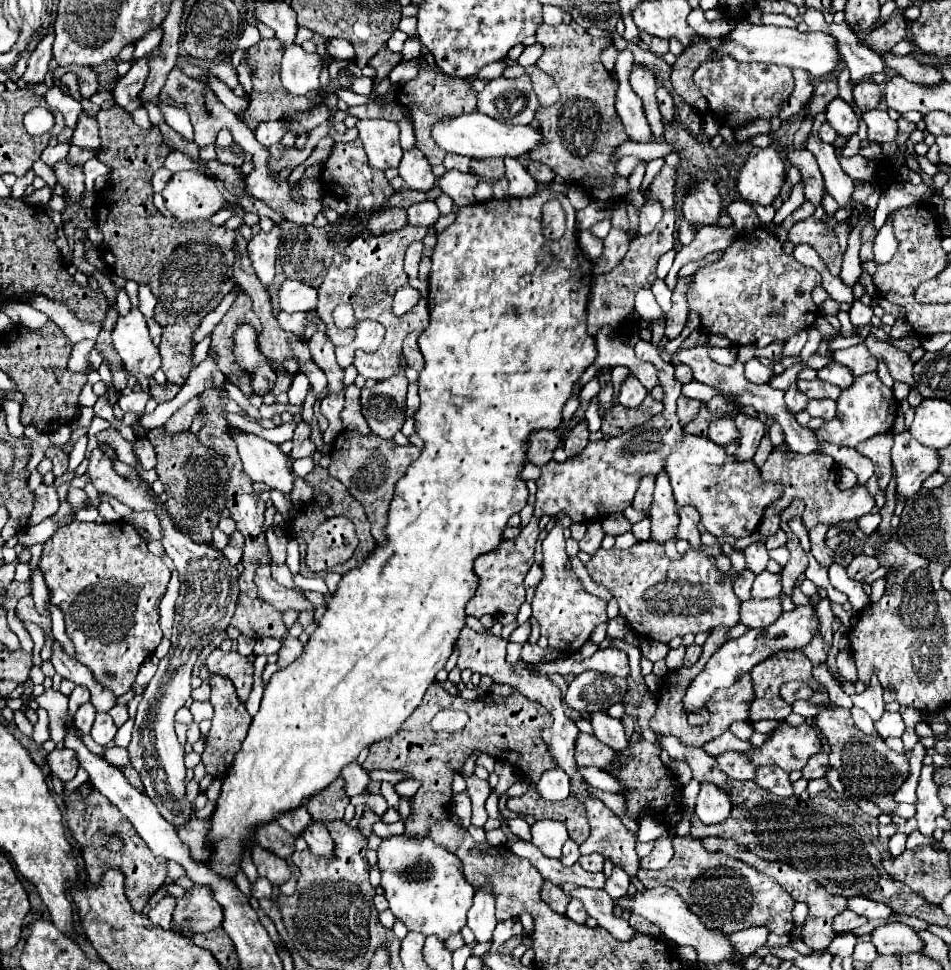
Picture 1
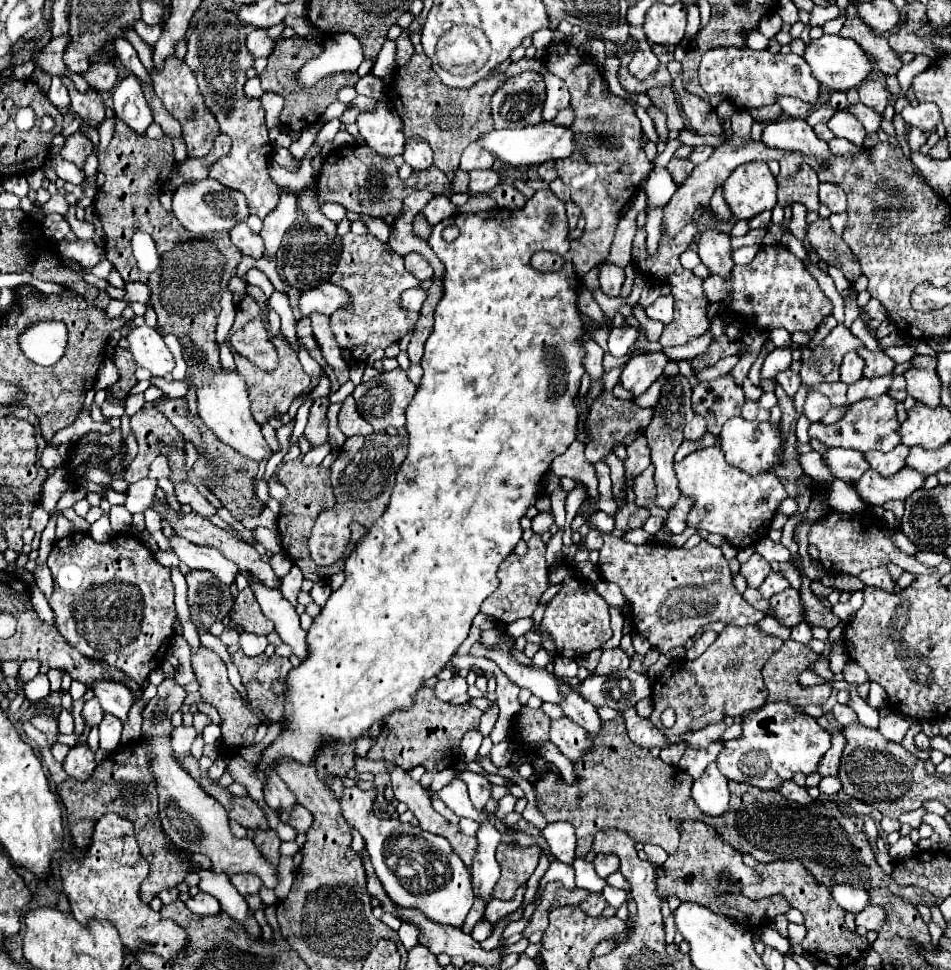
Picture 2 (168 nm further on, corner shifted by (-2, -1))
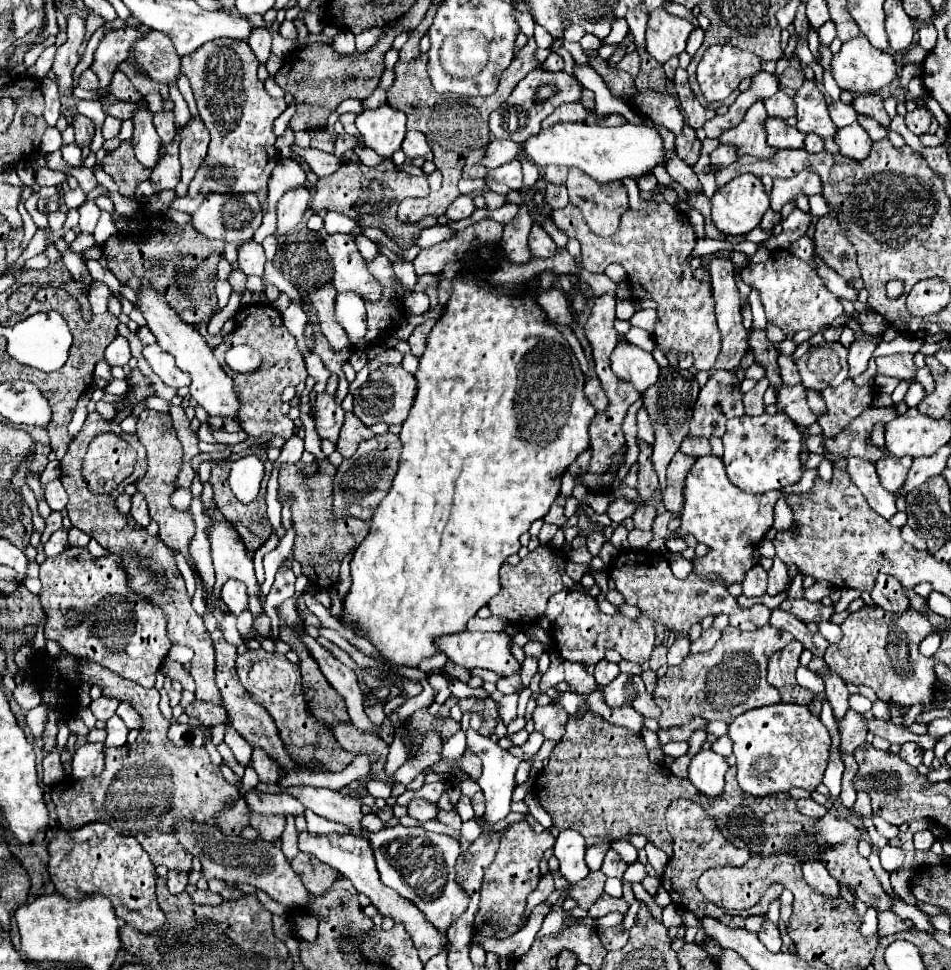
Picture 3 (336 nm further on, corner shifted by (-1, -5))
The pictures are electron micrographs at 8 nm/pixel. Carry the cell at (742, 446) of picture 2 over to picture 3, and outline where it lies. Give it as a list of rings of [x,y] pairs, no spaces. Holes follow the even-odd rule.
[[[760,415],[760,417],[734,417],[726,423],[724,441],[724,465],[730,481],[746,493],[766,493],[770,489],[784,489],[794,485],[802,475],[800,449],[802,433],[796,423],[784,415]]]

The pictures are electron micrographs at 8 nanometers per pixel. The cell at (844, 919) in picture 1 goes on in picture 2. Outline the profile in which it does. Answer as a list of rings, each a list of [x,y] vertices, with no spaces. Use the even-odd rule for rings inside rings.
[[[867,907],[867,911],[861,911],[855,916],[855,924],[857,927],[865,927],[865,929],[873,929],[873,927],[881,927],[887,919],[887,911],[883,911],[883,907]]]

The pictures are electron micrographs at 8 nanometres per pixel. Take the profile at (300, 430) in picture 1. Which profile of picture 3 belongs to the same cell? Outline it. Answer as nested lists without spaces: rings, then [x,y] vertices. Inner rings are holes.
[[[326,393],[316,395],[314,405],[316,405],[314,423],[320,439],[328,439],[336,443],[340,427],[344,423],[344,409],[334,401],[332,395],[326,395]]]

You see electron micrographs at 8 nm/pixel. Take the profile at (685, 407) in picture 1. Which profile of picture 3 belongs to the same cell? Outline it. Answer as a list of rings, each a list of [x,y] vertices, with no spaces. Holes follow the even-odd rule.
[[[686,437],[682,441],[680,451],[686,453],[686,455],[692,455],[692,457],[702,457],[702,455],[710,455],[712,453],[710,443],[708,443],[706,437]]]

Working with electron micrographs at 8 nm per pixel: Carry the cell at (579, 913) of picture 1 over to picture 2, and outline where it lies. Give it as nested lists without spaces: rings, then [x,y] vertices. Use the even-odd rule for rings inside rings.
[[[591,893],[579,907],[581,907],[587,915],[597,917],[597,915],[601,915],[601,911],[607,907],[607,901],[605,901],[603,893]]]

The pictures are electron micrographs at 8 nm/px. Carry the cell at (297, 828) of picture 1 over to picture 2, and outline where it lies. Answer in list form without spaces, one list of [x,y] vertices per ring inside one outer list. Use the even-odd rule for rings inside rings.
[[[271,771],[271,775],[267,775],[267,787],[265,787],[265,801],[273,811],[289,811],[293,809],[293,805],[297,803],[295,795],[287,789],[287,785],[283,783],[283,779],[279,779],[279,775],[275,771]]]

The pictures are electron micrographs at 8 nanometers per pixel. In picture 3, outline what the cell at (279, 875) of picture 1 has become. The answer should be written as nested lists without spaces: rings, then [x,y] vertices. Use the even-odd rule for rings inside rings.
[[[254,813],[250,817],[250,827],[254,827],[260,833],[260,839],[264,839],[268,843],[274,843],[284,833],[284,819],[282,819],[282,815],[274,815],[274,817],[270,815],[270,819],[266,819],[264,815]]]

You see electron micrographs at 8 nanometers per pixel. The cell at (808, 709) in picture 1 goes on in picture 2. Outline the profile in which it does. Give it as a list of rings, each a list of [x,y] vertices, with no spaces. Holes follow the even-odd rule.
[[[839,703],[834,706],[833,715],[836,720],[843,725],[843,727],[847,727],[847,725],[859,721],[859,719],[857,719],[857,713],[855,713],[851,707],[845,707],[845,705]]]

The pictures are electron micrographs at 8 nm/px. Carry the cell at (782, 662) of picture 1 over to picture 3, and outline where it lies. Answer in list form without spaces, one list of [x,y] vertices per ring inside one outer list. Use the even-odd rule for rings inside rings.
[[[792,641],[784,649],[774,653],[768,661],[768,683],[780,691],[782,703],[798,703],[798,705],[812,703],[814,697],[812,691],[802,689],[796,683],[796,670],[800,665],[802,649],[804,645],[800,641]]]

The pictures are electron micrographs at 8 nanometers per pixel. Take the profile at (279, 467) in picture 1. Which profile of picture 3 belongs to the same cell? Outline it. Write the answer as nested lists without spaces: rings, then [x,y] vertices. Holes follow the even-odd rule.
[[[146,281],[142,283],[142,293],[138,293],[138,299],[140,299],[138,311],[144,313],[146,325],[148,325],[148,329],[156,335],[158,345],[176,359],[176,365],[178,365],[182,371],[186,371],[186,373],[190,375],[190,379],[192,379],[192,383],[190,383],[190,397],[192,397],[200,407],[204,407],[204,411],[206,411],[210,417],[216,415],[216,417],[222,417],[224,421],[226,421],[226,419],[238,421],[240,397],[238,397],[236,385],[234,385],[232,377],[228,377],[226,371],[222,369],[222,365],[216,361],[212,347],[210,347],[210,345],[206,343],[206,339],[198,333],[198,329],[192,327],[192,325],[188,325],[188,323],[184,323],[184,321],[166,305],[166,301],[162,299],[162,295],[154,293]]]

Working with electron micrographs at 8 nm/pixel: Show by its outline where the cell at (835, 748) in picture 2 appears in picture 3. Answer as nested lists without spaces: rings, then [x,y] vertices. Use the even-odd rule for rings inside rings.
[[[848,711],[844,715],[844,719],[840,721],[840,755],[850,755],[858,745],[862,745],[866,741],[866,719],[856,713],[856,711]]]

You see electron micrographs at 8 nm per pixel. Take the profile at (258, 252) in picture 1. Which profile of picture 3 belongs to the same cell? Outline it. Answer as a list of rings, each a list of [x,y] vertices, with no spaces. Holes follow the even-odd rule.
[[[304,187],[296,191],[286,191],[280,197],[276,205],[276,213],[278,213],[276,235],[284,235],[286,231],[294,229],[302,221],[302,215],[308,209],[308,199],[310,199],[310,193]]]

